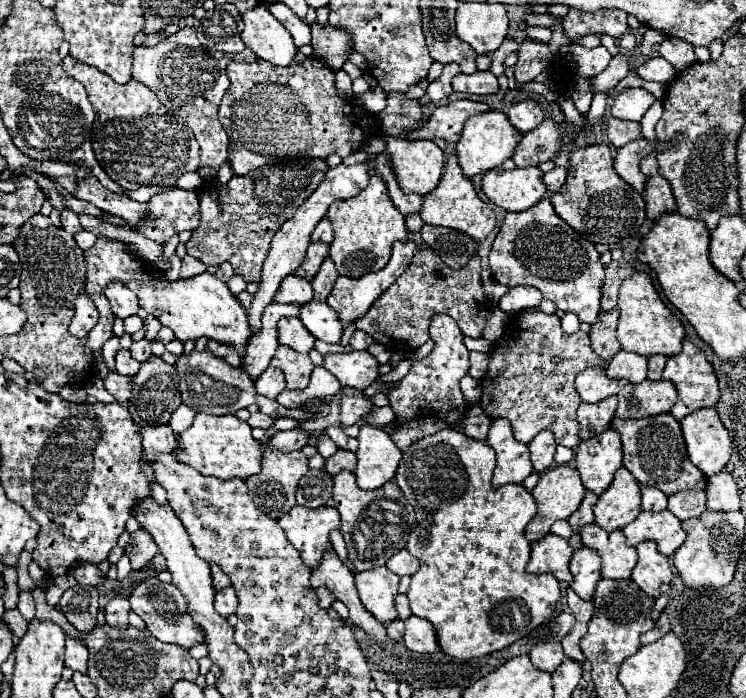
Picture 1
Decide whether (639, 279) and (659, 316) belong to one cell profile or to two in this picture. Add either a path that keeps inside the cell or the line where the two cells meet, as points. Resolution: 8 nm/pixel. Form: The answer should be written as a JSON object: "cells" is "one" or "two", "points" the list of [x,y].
{"cells":"one","points":[[651,301]]}

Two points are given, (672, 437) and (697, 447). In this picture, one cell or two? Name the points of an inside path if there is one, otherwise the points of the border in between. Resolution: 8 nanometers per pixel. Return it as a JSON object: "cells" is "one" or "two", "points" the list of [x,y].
{"cells":"two","points":[[680,421],[688,456],[694,463],[694,466],[699,468],[700,472],[707,477]]}

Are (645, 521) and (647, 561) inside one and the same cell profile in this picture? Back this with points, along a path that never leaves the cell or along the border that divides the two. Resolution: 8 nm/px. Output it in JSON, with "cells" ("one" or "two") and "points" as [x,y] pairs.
{"cells":"two","points":[[636,547],[638,544],[640,544],[640,542],[645,542],[646,540],[655,540],[658,550],[662,554],[665,554],[669,557]]}

